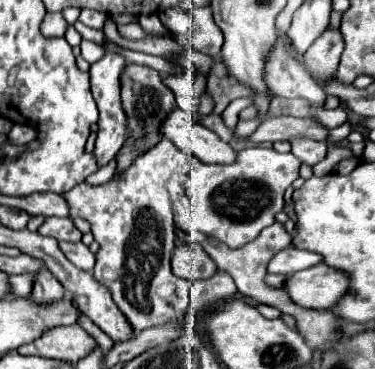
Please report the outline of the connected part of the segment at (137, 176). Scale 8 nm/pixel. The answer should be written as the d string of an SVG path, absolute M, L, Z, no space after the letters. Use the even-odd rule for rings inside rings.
M161 140L155 148L139 156L129 170L121 174L119 180L111 180L101 186L89 186L89 184L79 184L71 188L65 196L69 208L71 208L71 218L85 218L91 222L91 232L95 236L95 242L99 242L99 252L95 254L97 262L93 268L93 276L97 282L107 286L113 294L115 304L119 304L119 310L125 314L129 324L135 330L151 328L151 326L161 326L169 322L187 302L189 298L191 283L185 278L179 278L171 270L171 254L173 254L173 244L175 244L175 222L173 222L173 212L171 212L171 200L167 192L167 178L185 162L189 156L185 152L179 152L171 140Z

